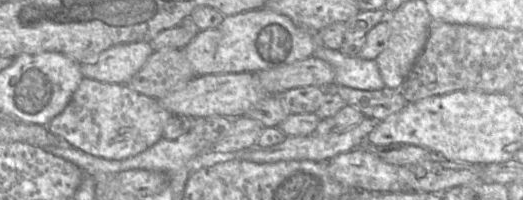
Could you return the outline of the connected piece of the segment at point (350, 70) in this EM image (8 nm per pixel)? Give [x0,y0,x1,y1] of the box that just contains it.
[312,46,386,91]

